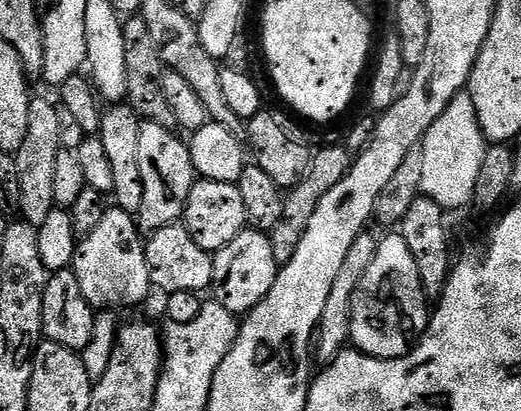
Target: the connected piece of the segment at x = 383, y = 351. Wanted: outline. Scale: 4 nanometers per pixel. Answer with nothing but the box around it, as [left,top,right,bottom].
[349,232,429,358]

